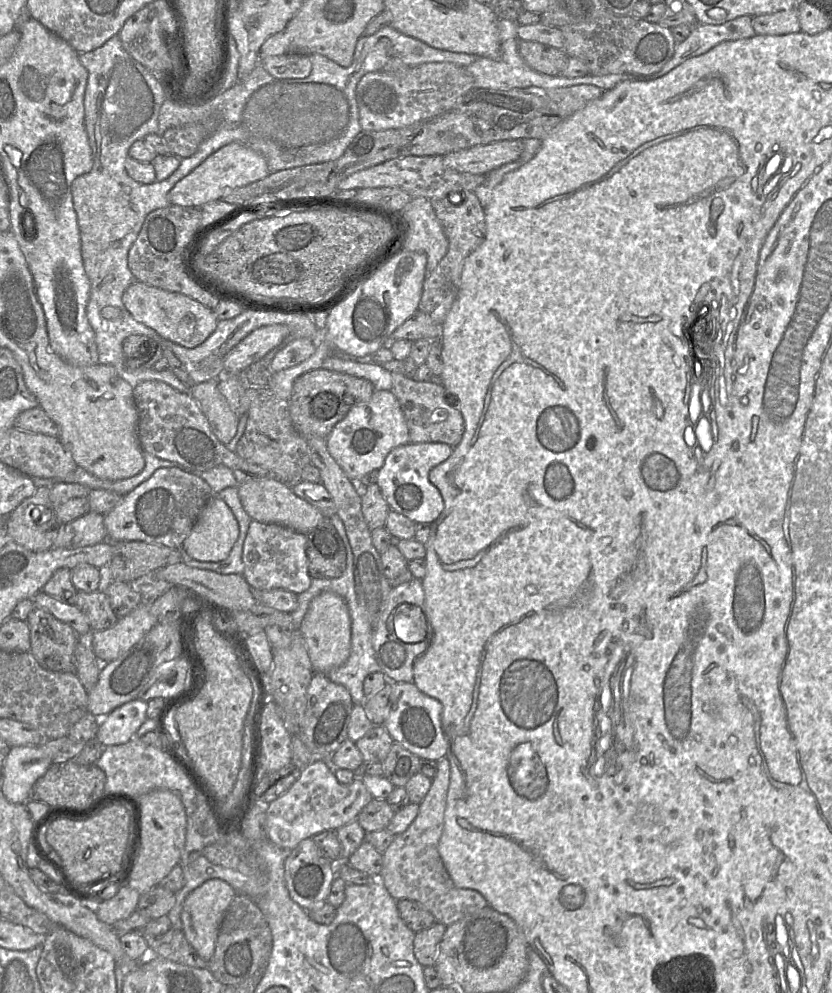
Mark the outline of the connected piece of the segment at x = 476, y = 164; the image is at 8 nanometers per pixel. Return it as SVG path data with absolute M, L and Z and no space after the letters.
M504 140L448 153L443 156L443 164L458 172L486 175L517 160L522 151L523 140Z

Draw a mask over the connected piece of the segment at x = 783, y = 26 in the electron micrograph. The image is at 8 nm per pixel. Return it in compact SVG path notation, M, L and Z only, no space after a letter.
M796 8L755 16L751 21L757 35L785 35L801 30Z

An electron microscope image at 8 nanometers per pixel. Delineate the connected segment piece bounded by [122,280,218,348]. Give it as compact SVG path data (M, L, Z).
M137 280L124 291L122 302L137 322L153 329L162 338L186 348L202 344L214 332L218 322L215 312L200 302Z

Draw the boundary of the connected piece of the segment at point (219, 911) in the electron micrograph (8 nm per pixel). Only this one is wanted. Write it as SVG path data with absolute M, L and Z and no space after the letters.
M212 878L194 889L184 900L181 912L184 935L197 954L207 962L213 956L219 928L235 895L236 891L229 883Z

